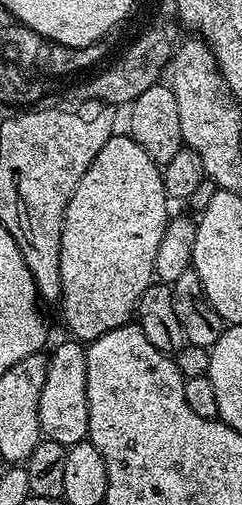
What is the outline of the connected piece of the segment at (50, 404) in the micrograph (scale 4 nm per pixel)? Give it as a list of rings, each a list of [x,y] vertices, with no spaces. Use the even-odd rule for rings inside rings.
[[[66,339],[49,353],[45,387],[39,400],[39,432],[46,440],[68,447],[88,440],[87,351],[80,342]]]

